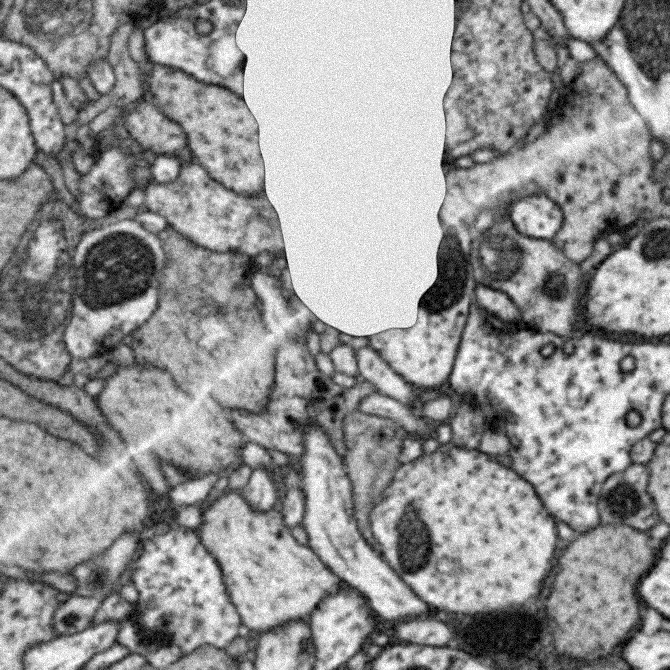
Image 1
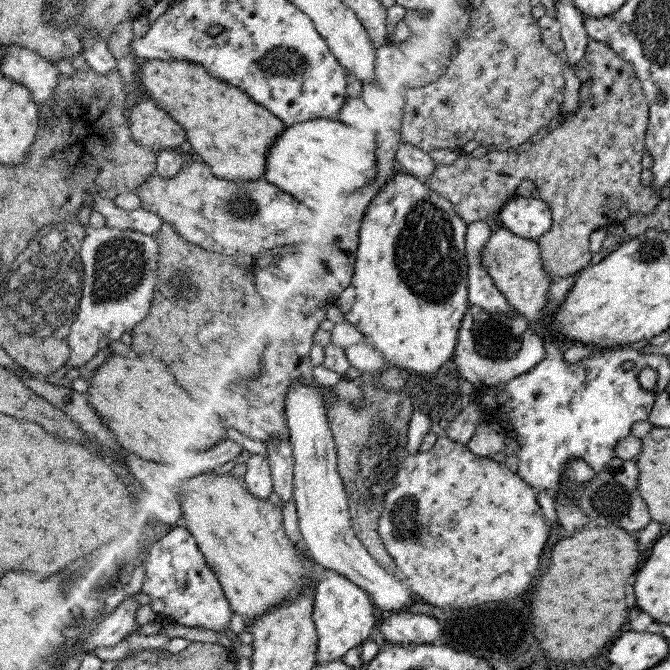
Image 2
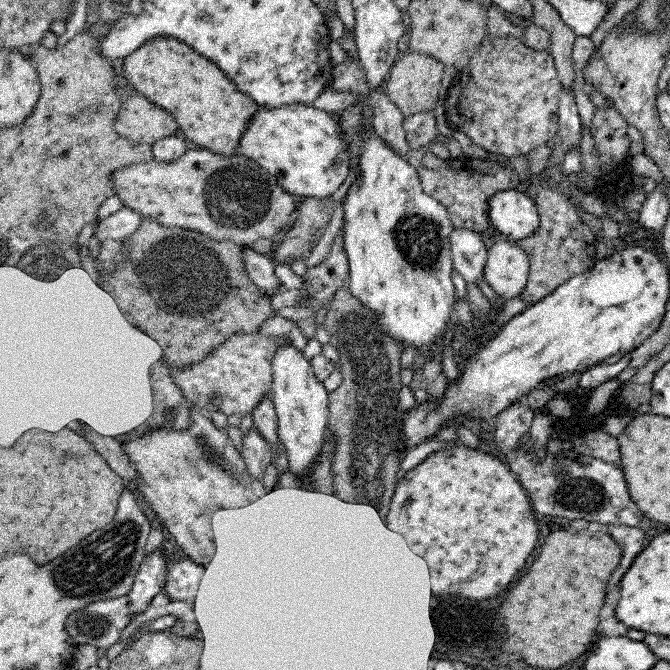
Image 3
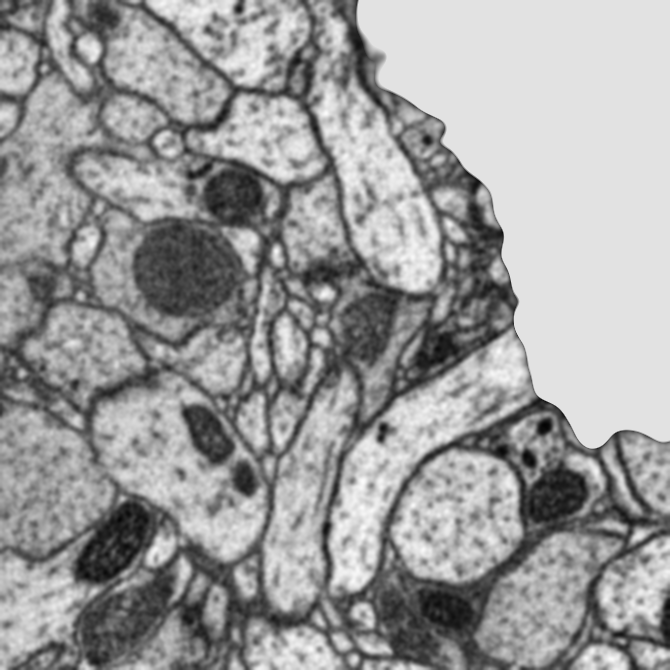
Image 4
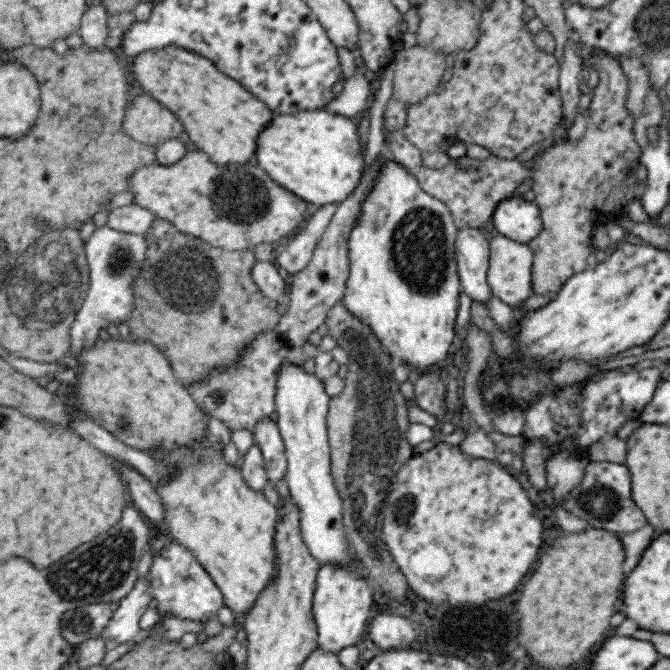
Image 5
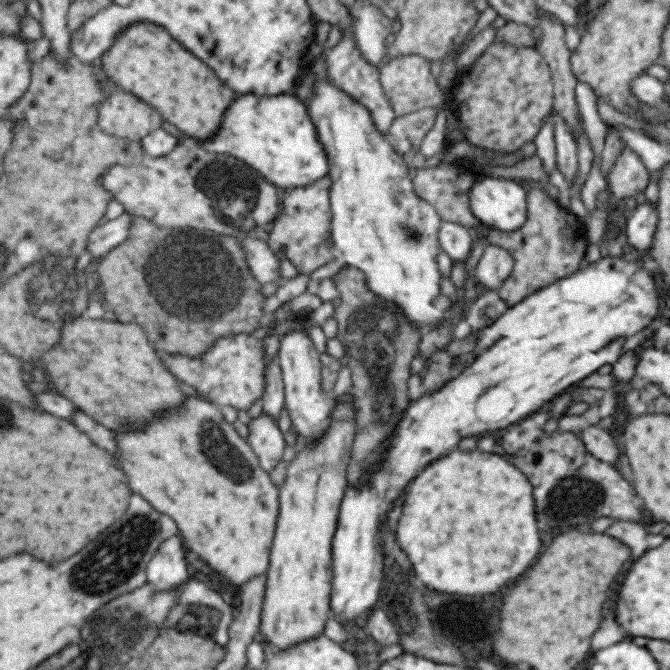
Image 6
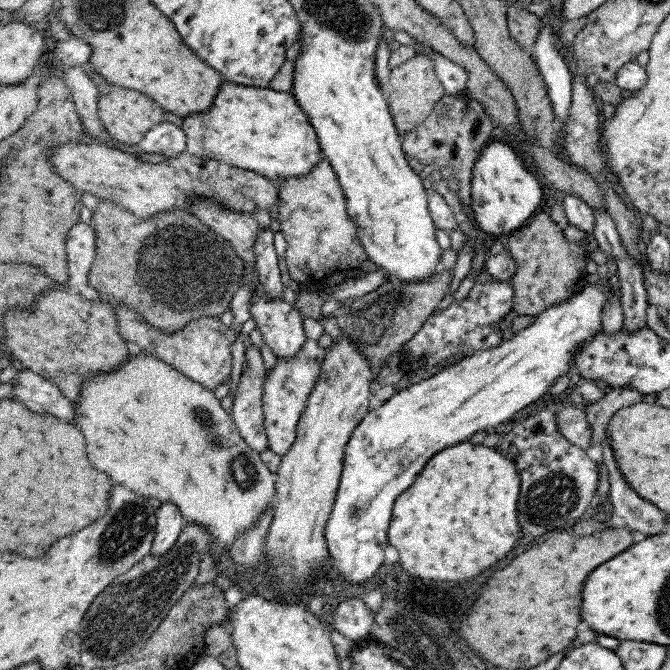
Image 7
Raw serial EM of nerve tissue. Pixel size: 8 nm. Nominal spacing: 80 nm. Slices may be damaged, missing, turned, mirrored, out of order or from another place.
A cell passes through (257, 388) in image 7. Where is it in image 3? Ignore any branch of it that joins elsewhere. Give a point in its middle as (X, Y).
(258, 453)

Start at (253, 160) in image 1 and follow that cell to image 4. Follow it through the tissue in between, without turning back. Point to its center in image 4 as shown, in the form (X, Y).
(145, 56)

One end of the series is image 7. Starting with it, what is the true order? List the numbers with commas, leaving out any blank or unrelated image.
7, 4, 6, 3, 5, 2, 1

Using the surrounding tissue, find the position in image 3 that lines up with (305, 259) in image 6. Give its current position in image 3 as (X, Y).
(296, 256)

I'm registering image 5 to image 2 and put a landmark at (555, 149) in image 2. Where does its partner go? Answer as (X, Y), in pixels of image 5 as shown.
(552, 154)

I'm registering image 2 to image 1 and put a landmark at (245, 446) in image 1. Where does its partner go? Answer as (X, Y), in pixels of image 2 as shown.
(242, 445)

